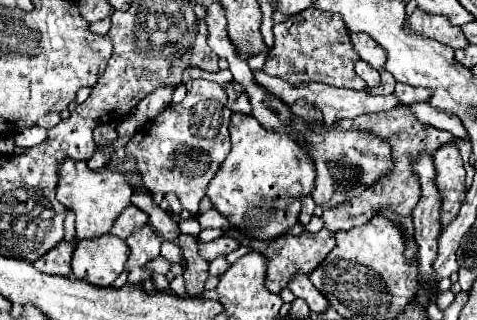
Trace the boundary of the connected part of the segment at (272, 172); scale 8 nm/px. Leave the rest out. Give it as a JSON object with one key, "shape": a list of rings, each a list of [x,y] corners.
{"shape":[[[235,112],[229,124],[231,152],[207,186],[207,196],[233,228],[257,240],[275,240],[299,222],[301,196],[311,194],[315,166],[287,134],[267,132],[253,116]]]}

